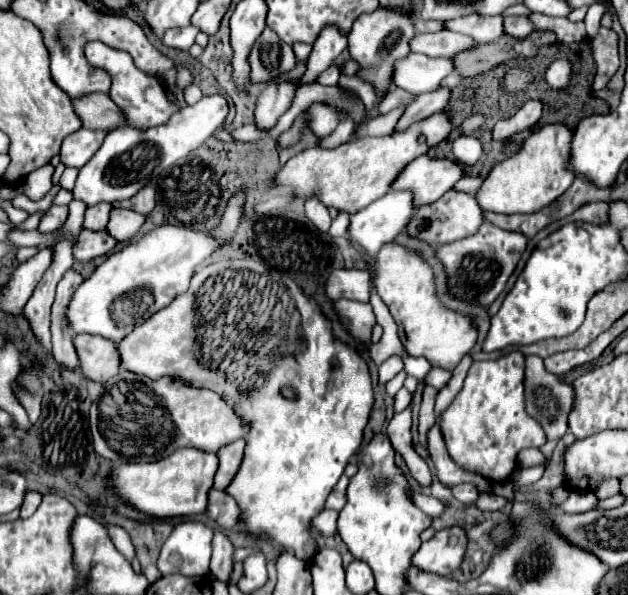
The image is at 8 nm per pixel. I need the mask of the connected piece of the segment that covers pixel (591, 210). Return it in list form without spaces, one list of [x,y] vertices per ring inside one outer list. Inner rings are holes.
[[[590,202],[590,204],[580,206],[572,216],[566,218],[566,222],[568,220],[582,220],[582,222],[602,226],[608,220],[608,208],[610,208],[608,202]]]

